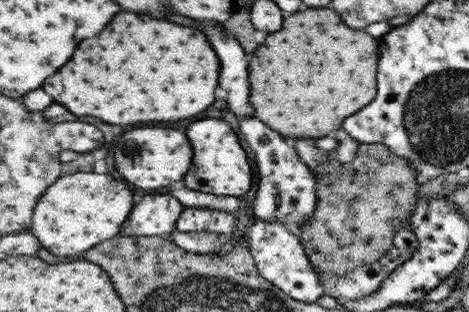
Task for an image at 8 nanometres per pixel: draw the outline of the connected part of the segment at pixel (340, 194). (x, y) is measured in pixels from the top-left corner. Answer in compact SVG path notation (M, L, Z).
M361 144L357 150L356 158L353 161L342 164L342 173L340 175L331 175L326 173L324 177L317 179L318 188L318 207L314 213L310 216L310 220L304 223L299 229L296 230L300 237L301 245L304 247L305 253L308 255L309 261L318 271L322 273L332 273L333 276L345 276L350 271L369 265L370 263L377 262L385 255L390 247L394 245L395 234L399 229L403 228L403 225L410 221L410 217L414 214L414 209L417 206L419 200L419 188L420 183L418 179L418 171L410 163L410 160L403 156L395 155L389 148L382 144Z

